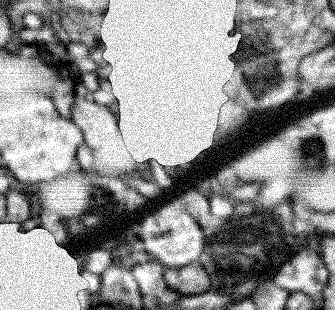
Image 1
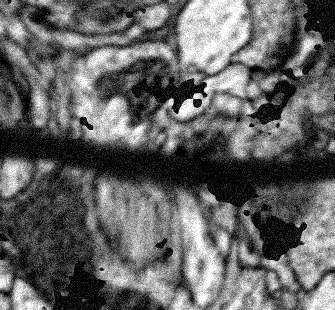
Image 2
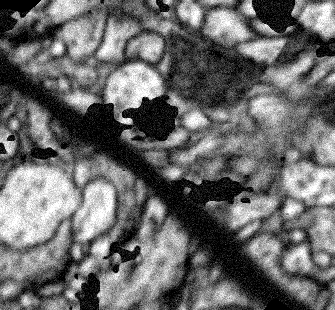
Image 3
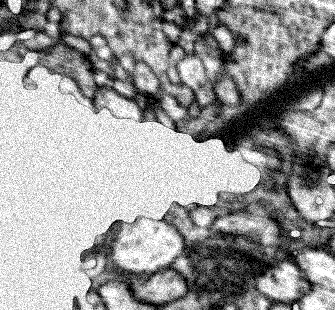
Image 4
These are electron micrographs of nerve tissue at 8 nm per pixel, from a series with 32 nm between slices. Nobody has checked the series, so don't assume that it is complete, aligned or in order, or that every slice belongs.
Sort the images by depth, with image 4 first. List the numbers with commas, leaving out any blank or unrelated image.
4, 3, 1, 2

